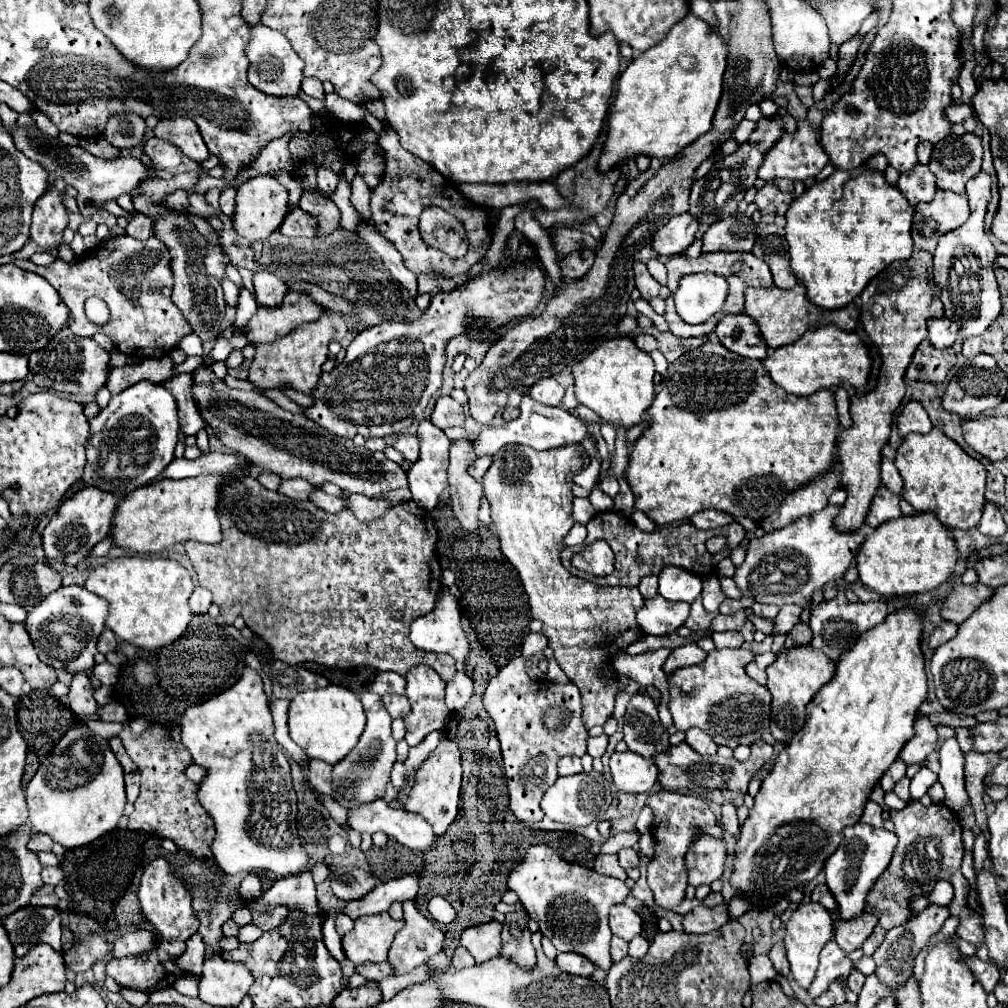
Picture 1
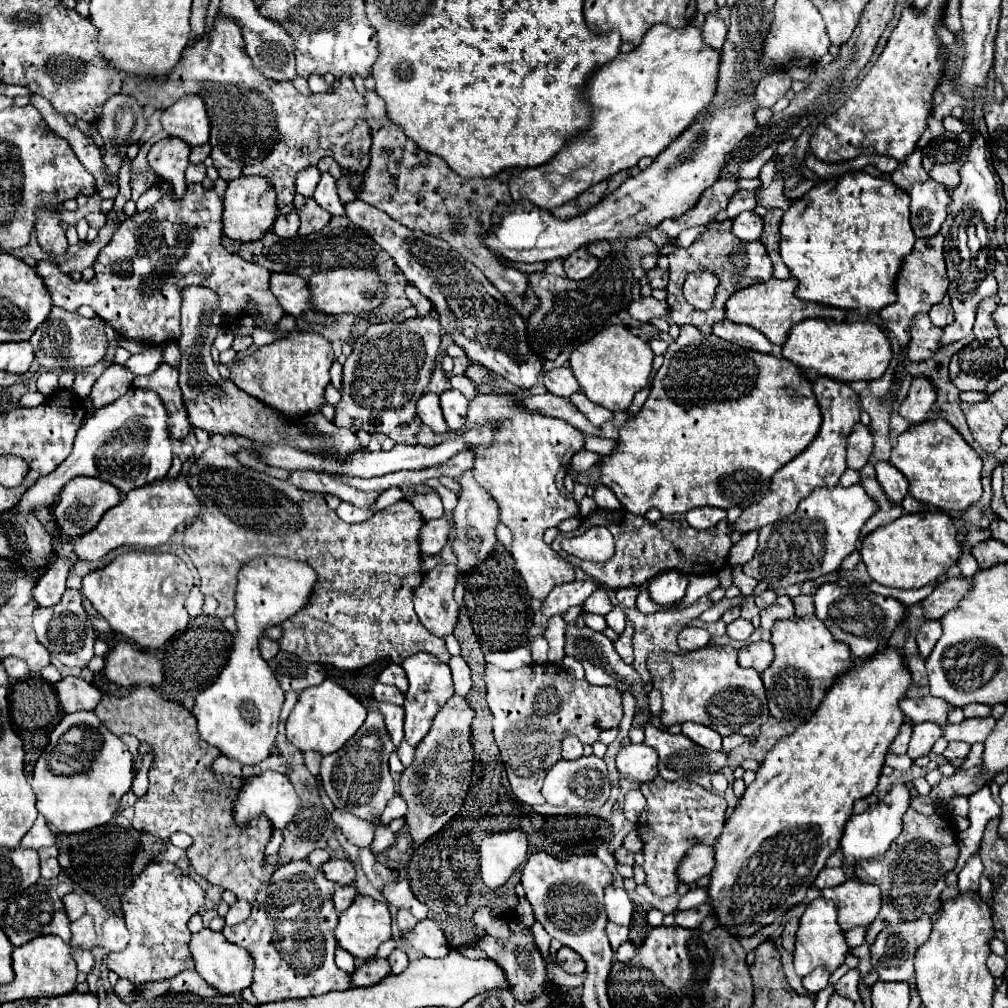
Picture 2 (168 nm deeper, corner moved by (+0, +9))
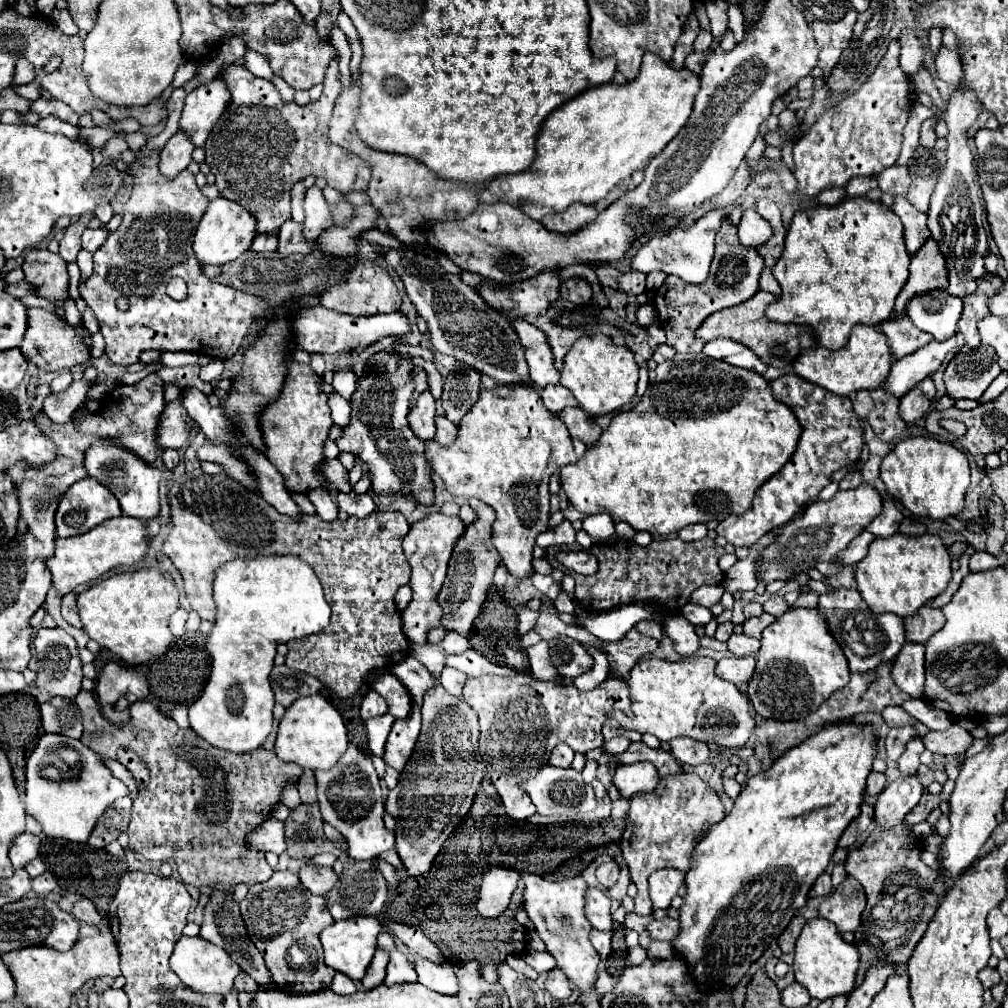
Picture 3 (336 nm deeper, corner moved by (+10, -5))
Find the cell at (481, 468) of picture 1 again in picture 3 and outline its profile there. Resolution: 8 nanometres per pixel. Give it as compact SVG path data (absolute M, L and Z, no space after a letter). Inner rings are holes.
M354 491L337 494L340 510L348 512L349 516L365 518L377 509L376 504L368 493L358 494Z

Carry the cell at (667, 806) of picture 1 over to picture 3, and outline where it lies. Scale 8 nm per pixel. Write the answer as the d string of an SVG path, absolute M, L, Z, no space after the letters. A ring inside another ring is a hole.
M694 774L666 776L660 780L658 788L650 794L638 794L630 798L628 824L620 840L624 860L630 868L632 882L638 886L634 898L634 912L640 916L650 916L654 912L648 896L648 878L660 868L672 867L688 872L692 863L694 846L704 838L704 834L724 818L724 806L718 796Z

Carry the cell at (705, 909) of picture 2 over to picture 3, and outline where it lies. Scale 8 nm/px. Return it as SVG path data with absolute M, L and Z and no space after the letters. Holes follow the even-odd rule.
M666 916L664 920L652 920L648 926L652 940L668 940L670 942L678 936L678 930L680 930L680 922L670 916Z

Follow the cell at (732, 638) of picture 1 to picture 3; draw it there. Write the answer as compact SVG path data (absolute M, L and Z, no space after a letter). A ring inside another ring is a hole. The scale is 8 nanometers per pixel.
M732 634L728 638L728 650L734 656L748 656L748 654L756 652L758 648L760 648L760 640L756 640L756 638L748 638L744 634Z

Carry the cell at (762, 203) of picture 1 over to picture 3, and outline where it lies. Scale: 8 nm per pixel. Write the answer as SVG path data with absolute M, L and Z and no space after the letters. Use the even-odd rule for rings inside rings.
M710 210L696 220L688 230L670 230L668 234L656 234L632 256L632 270L650 274L654 270L674 274L690 284L702 284L708 278L708 268L714 256L714 236L722 226L722 210Z

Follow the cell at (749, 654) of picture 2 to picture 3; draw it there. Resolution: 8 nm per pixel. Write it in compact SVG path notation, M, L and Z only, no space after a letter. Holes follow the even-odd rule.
M732 656L718 662L716 674L728 682L734 682L738 688L742 688L752 678L754 668L756 668L756 660L752 656L744 656L744 658Z

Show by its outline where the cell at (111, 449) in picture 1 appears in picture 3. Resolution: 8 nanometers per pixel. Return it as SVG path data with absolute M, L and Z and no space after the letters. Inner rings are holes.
M100 438L94 440L90 450L84 454L84 468L90 478L98 480L102 486L112 490L112 494L118 498L120 508L126 516L136 516L140 520L150 520L158 516L160 502L158 502L158 486L160 480L170 479L172 472L152 468L148 462L138 458L132 450L124 448L122 444L114 442L112 438Z

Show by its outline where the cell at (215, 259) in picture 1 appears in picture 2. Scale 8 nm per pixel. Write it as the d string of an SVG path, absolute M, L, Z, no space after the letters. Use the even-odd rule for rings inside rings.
M190 184L186 188L184 198L176 198L174 192L168 192L162 200L158 200L154 206L146 208L144 212L138 212L122 222L122 226L114 232L108 246L104 246L94 262L96 276L90 282L74 282L70 276L62 274L54 260L40 260L36 264L36 272L40 274L44 286L48 288L52 296L52 304L60 306L64 310L76 310L82 304L88 304L94 308L94 312L112 328L116 334L124 338L142 340L144 344L158 346L170 340L180 338L180 304L182 304L182 290L190 284L206 286L217 290L220 286L220 309L222 312L222 324L232 326L238 324L244 316L250 314L250 304L254 304L256 312L254 320L256 326L264 330L272 330L280 318L286 314L274 294L270 292L270 272L258 264L246 262L236 254L230 254L220 244L222 238L222 200L214 190L206 190L202 184ZM115 270L124 270L130 277L125 277Z

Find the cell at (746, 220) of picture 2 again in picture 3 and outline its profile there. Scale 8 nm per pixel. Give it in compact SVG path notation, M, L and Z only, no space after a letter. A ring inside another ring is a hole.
M744 210L738 224L738 240L746 248L758 248L772 236L772 226L754 210Z

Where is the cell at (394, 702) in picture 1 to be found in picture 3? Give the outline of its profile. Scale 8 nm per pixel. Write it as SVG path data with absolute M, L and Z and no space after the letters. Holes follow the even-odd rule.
M370 690L366 694L366 698L362 700L362 718L372 718L372 716L382 716L388 712L388 706L384 702L384 698L380 694L376 694L374 690Z

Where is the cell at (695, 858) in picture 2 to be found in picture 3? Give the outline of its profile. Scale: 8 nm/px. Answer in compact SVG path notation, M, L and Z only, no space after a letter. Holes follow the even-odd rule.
M674 868L656 870L650 876L650 898L654 908L668 908L672 898L678 894L678 888L684 886L686 872Z

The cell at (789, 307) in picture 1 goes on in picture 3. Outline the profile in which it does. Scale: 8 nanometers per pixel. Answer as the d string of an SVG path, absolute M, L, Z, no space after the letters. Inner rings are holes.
M758 292L754 294L754 298L738 304L738 306L732 306L730 310L720 310L718 314L712 314L710 318L706 318L706 322L702 322L700 330L698 330L698 338L702 338L704 342L708 340L714 340L714 338L730 338L730 340L736 340L744 346L748 346L766 366L774 366L774 368L786 368L790 366L792 362L788 362L788 342L792 338L796 338L796 344L798 348L814 348L818 346L818 336L812 332L806 334L806 326L798 326L798 324L778 324L778 322L772 322L766 318L766 308L770 304L774 304L778 298L772 296L770 292Z

